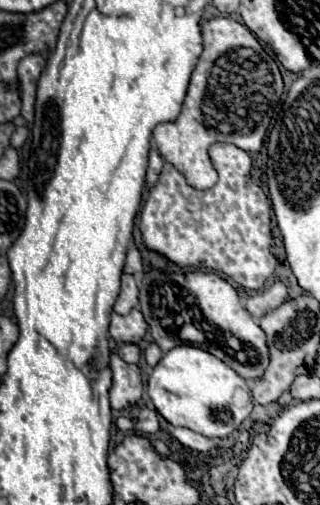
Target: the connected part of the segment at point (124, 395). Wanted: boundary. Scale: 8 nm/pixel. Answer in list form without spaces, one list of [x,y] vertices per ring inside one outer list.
[[[117,353],[111,355],[111,369],[113,369],[113,387],[109,393],[111,407],[115,411],[123,411],[127,407],[137,407],[141,393],[143,393],[143,381],[141,381],[141,369],[135,363],[125,363]]]

